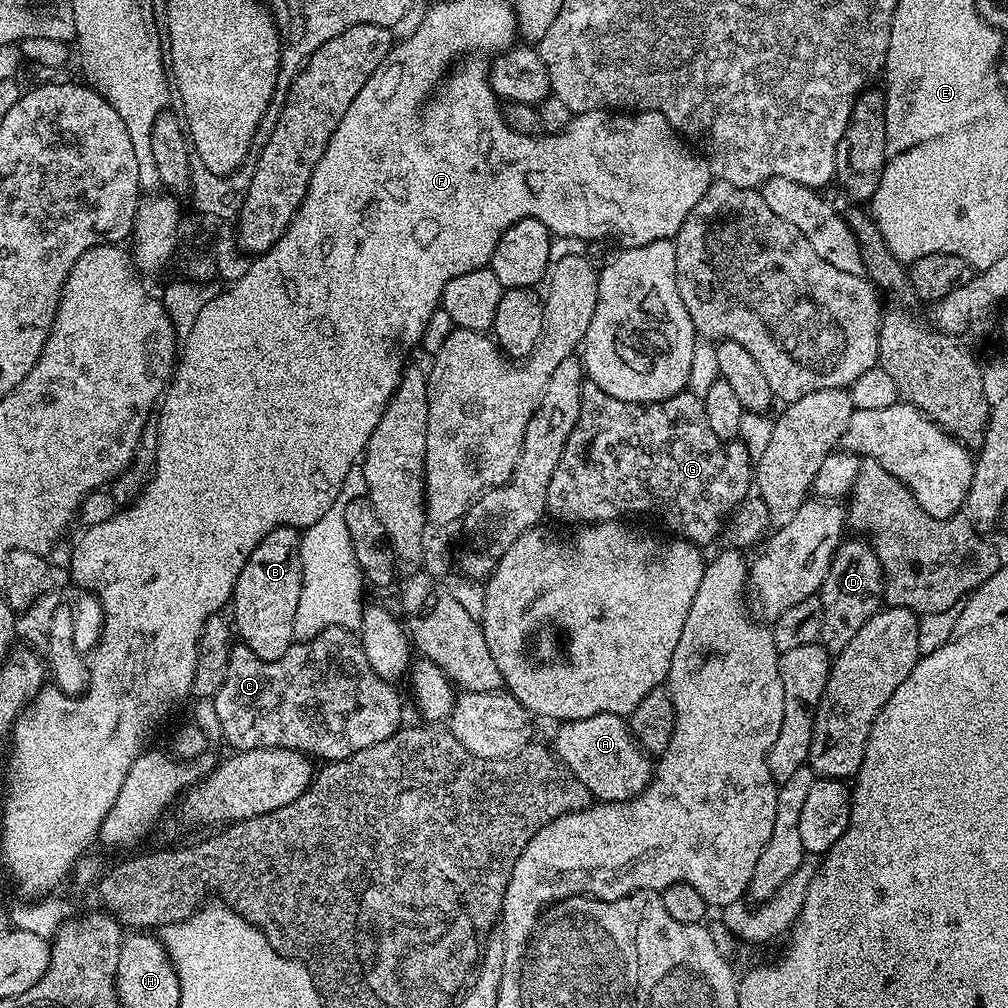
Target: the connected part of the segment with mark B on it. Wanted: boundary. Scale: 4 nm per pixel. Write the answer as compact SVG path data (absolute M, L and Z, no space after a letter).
M275 528L258 542L258 546L250 554L246 566L242 566L242 574L238 574L238 582L232 591L230 601L231 619L234 621L234 632L239 643L246 645L258 658L277 660L290 650L296 640L294 634L294 613L298 611L298 598L302 594L302 566L300 565L301 533L295 528Z

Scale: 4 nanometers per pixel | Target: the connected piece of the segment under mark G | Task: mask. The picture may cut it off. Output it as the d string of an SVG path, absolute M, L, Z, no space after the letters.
M585 379L582 386L582 398L578 410L578 420L574 422L574 430L570 430L570 438L566 438L566 446L562 450L562 458L558 458L558 466L554 475L550 477L550 486L546 490L546 509L549 517L556 520L565 520L571 526L587 526L601 524L607 520L620 520L628 518L631 512L645 512L648 516L657 516L666 527L669 528L673 537L686 540L697 546L705 546L720 532L720 523L724 515L735 513L737 508L749 499L750 489L754 484L754 462L749 458L746 446L739 439L729 440L727 443L720 440L710 428L706 420L706 410L703 409L704 401L689 390L679 392L677 396L671 396L665 400L659 400L653 404L635 404L614 398L606 394L593 380Z

